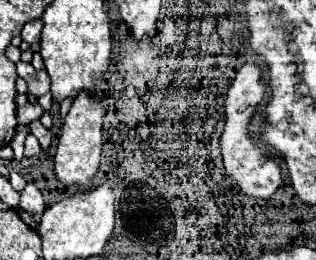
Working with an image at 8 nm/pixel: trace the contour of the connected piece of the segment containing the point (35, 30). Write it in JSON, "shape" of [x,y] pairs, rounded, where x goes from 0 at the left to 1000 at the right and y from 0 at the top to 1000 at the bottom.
{"shape":[[[98,77],[92,92],[79,92],[79,108],[66,123],[66,146],[92,169],[111,169],[111,162],[130,154],[130,108],[136,108],[130,77]]]}

